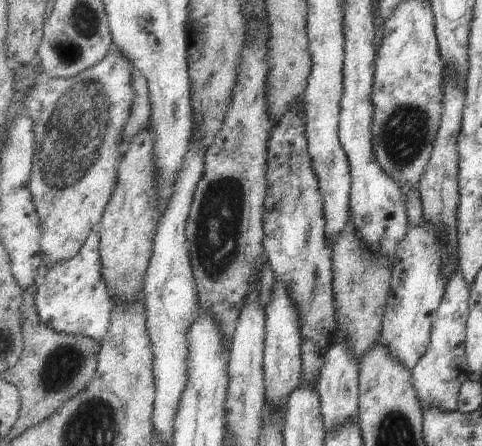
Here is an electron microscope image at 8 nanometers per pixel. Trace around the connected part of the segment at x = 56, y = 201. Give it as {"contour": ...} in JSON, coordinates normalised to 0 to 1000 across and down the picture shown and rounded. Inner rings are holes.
{"contour":[[[247,114],[222,123],[201,148],[162,166],[160,175],[102,177],[95,186],[71,188],[52,206],[52,229],[68,269],[68,291],[79,312],[79,343],[71,354],[71,388],[62,424],[87,491],[89,599],[93,605],[131,583],[156,578],[180,534],[220,478],[245,406],[245,381],[257,334],[247,327],[255,291],[270,269],[284,202],[276,184],[282,152],[263,126]]]}

